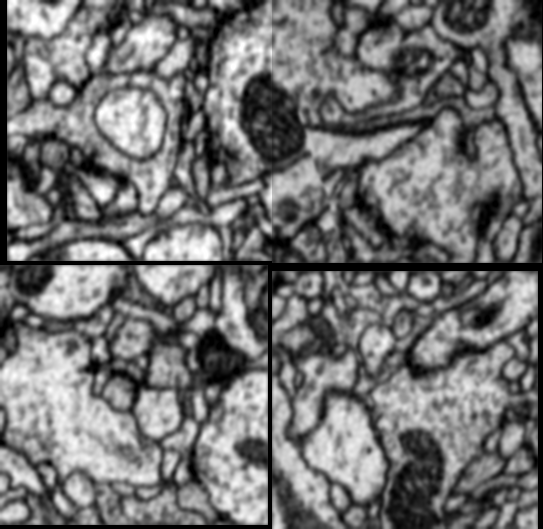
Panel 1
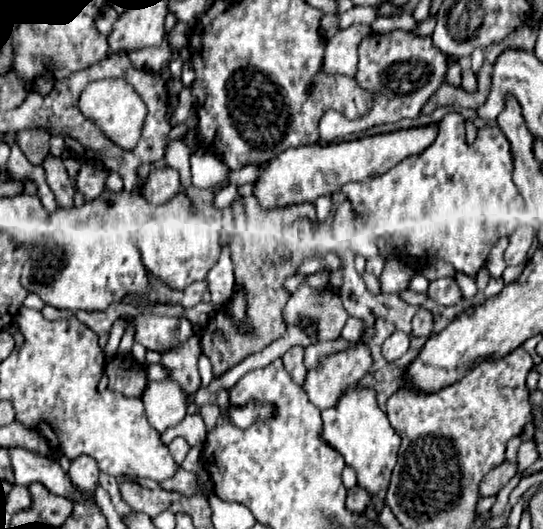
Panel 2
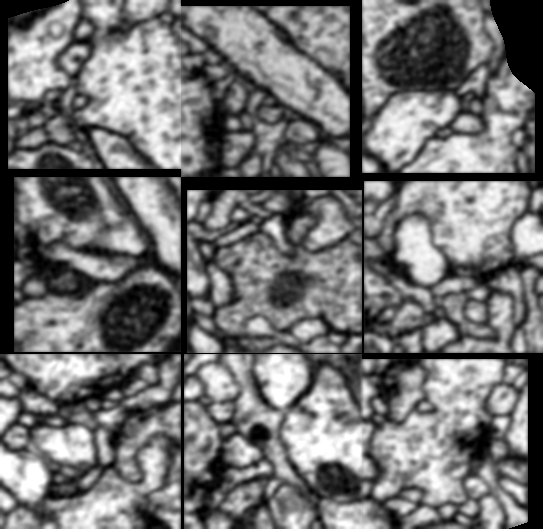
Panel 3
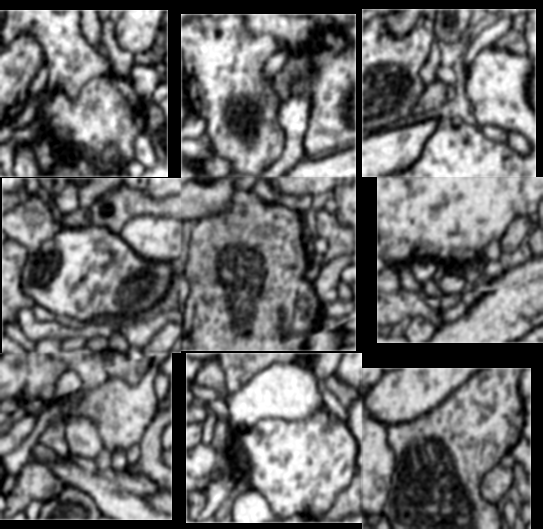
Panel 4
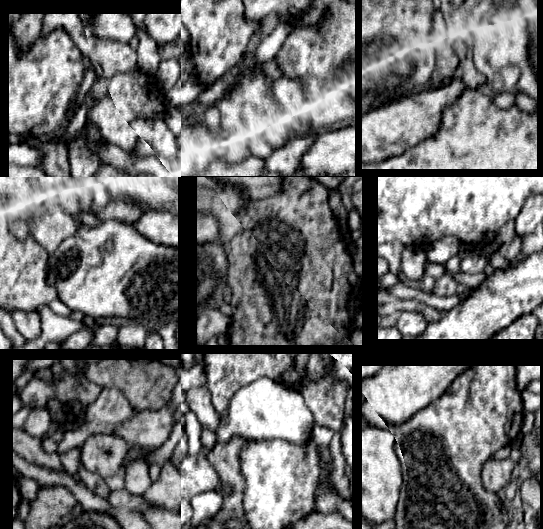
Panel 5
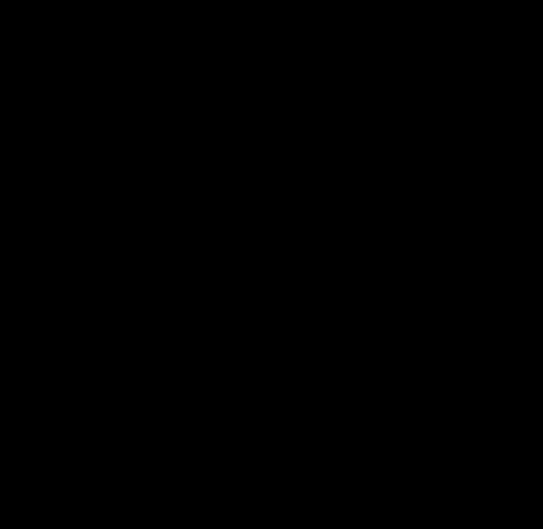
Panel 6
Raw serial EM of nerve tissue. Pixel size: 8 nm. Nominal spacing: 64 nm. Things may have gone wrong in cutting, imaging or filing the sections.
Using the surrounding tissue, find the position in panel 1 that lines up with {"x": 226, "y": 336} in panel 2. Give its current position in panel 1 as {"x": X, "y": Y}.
{"x": 219, "y": 344}

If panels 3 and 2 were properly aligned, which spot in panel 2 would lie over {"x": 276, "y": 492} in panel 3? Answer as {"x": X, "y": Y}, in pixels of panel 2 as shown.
{"x": 47, "y": 204}

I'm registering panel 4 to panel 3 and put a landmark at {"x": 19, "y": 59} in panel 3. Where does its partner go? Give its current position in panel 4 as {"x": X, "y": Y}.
{"x": 515, "y": 83}

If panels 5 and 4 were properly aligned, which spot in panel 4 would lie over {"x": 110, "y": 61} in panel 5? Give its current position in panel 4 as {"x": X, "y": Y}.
{"x": 85, "y": 67}

